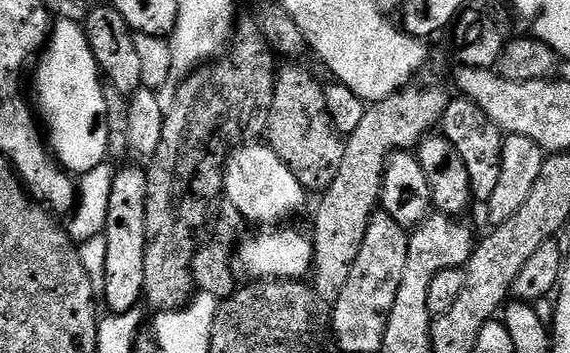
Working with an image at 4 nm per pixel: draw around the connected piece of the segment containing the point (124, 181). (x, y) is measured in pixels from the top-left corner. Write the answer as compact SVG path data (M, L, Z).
M136 166L119 167L114 176L114 188L110 188L110 212L106 216L106 224L104 225L103 235L106 238L106 286L102 295L102 302L109 306L112 314L125 314L131 310L137 309L144 298L144 269L146 268L146 244L148 237L146 236L146 200L148 199L148 176L143 169L140 170Z

